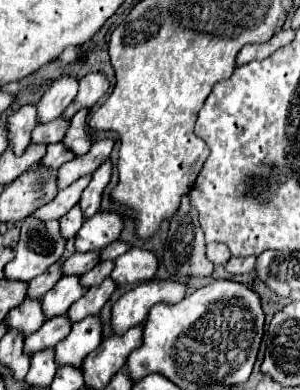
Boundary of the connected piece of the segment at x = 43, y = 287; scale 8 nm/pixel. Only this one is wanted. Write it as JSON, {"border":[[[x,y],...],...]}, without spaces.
{"border":[[[57,261],[53,267],[49,267],[45,273],[41,273],[41,277],[29,281],[29,293],[27,297],[43,297],[63,275],[61,275],[61,261]]]}

